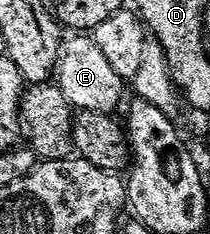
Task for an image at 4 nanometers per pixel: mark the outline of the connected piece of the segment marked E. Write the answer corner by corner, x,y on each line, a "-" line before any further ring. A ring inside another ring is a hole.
73,32
62,37
61,49
57,55
55,85
71,107
109,114
118,106
126,83
115,73
92,36
85,32

